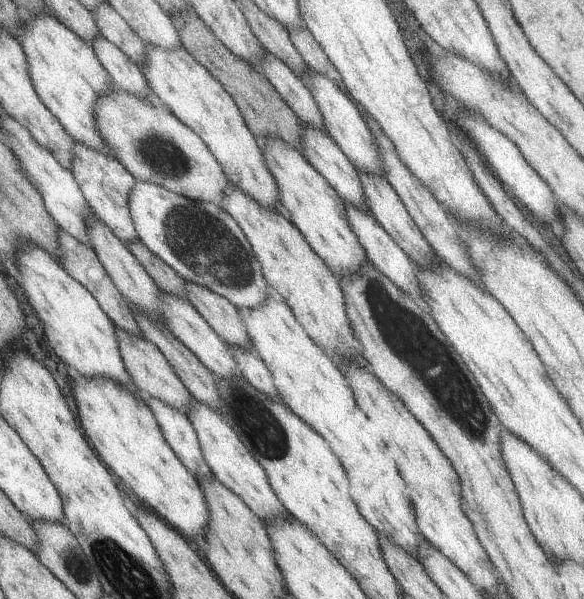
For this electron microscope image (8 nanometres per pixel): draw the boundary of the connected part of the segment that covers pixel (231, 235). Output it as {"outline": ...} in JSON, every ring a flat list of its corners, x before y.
{"outline":[[137,181,129,191,128,207,139,241,176,271,186,283,198,284,226,298,238,310,255,308,264,303,264,300,272,294,260,262,256,259,243,229,240,229,238,222,219,205,191,200,165,187]]}

